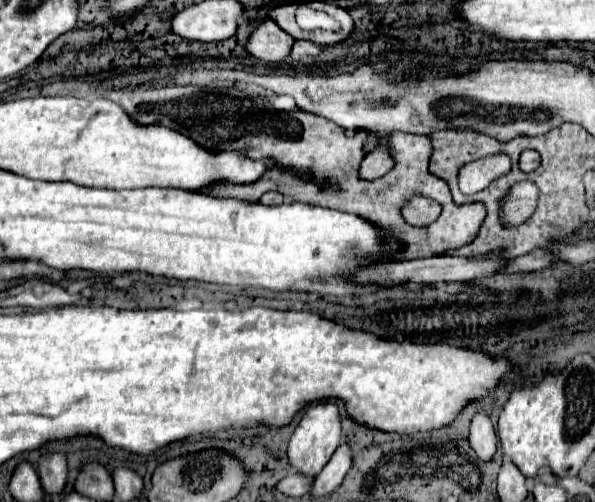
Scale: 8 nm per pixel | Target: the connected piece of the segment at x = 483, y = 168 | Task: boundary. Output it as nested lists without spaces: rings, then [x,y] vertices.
[[[499,153],[488,155],[479,161],[464,165],[459,171],[459,189],[463,195],[473,195],[485,189],[491,181],[507,174],[511,169],[508,155]]]

